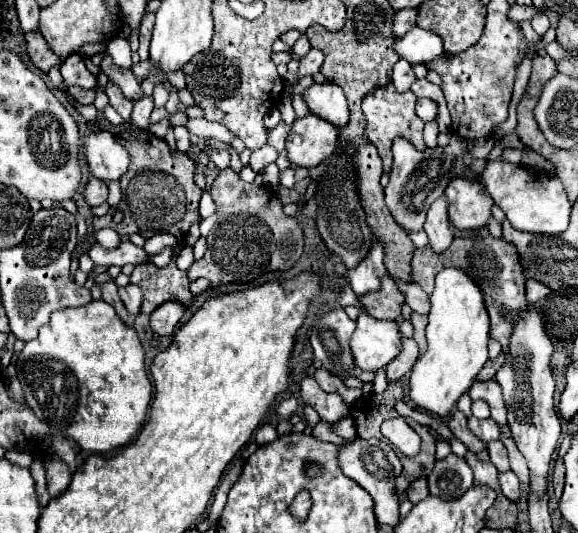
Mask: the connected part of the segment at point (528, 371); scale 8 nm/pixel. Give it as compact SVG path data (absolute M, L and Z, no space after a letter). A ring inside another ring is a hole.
M534 307L520 313L520 321L510 337L510 351L504 367L496 373L502 387L504 403L508 409L508 421L512 427L512 439L530 467L530 481L538 495L546 491L546 479L550 471L550 459L560 439L560 419L554 409L554 379L550 369L552 343L544 331L544 323Z

